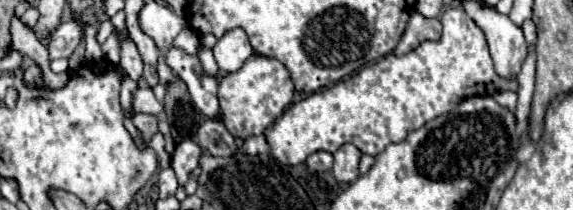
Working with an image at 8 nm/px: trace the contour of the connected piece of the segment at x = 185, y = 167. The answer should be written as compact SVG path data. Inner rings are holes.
M185 139L175 147L171 155L171 167L179 177L179 185L187 183L191 171L199 165L199 155L201 155L201 147L191 139Z

